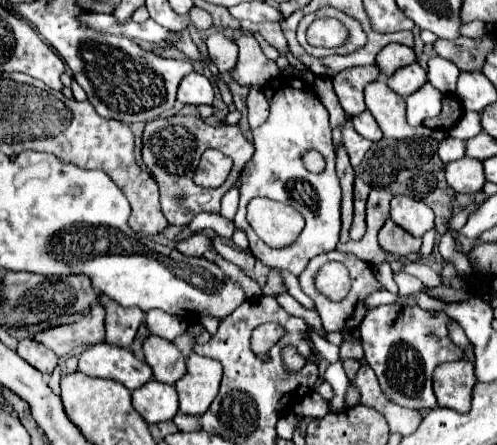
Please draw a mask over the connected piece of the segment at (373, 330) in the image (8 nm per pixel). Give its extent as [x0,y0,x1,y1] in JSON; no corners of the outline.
[360,296,464,410]

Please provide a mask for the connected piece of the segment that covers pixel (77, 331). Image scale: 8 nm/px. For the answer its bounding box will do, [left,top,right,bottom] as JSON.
[32,304,104,358]

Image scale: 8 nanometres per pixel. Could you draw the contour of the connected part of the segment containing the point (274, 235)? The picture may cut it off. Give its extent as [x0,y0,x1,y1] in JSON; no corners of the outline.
[248,198,304,248]

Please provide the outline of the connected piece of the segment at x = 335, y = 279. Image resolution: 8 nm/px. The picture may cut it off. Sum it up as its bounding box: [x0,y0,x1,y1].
[315,261,351,301]

